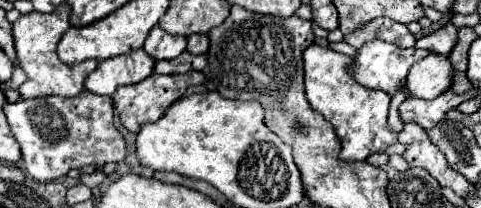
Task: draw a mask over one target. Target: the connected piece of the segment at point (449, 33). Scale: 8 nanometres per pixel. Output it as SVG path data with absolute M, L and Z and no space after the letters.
M447 24L445 28L429 34L429 36L423 36L417 40L417 48L425 48L433 54L441 54L441 56L449 56L451 50L455 48L455 42L457 42L457 28L453 24Z

